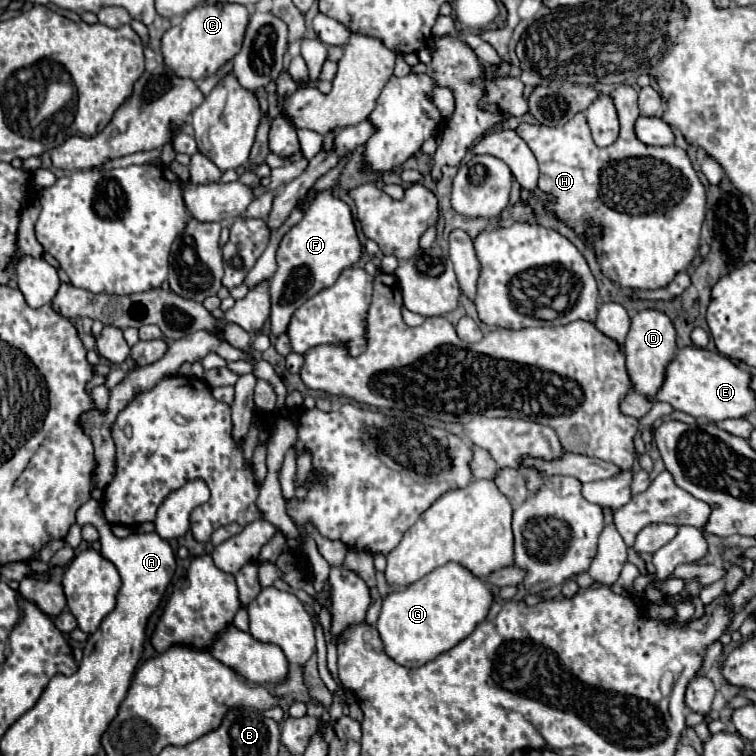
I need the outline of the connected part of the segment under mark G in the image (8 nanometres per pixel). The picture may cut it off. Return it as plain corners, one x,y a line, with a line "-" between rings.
445,563
437,569
433,569
431,573
427,573
417,583
385,597
383,607
381,607
381,615
377,621
377,631
379,631
381,641
385,645
385,653
393,661
397,661
403,667
421,667
427,661
435,659
437,655
445,653
447,649
455,647
467,635
471,635
473,629
477,627
477,623
481,623
487,617
491,605
493,605
493,593
485,581
481,581
479,577
469,573
459,563

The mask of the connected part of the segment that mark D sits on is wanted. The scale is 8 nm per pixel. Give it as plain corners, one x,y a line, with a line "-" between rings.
643,309
639,311
633,321
629,335
625,339
625,355
627,355
627,371
633,381
633,389
637,393
643,393
647,397
655,397
657,389
663,383
665,377
665,367
677,353
675,345
675,327
671,319
657,309

